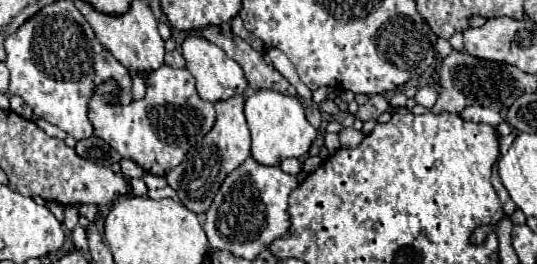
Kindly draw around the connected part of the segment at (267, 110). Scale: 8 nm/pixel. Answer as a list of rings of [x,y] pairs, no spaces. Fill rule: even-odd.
[[[259,89],[245,99],[245,117],[251,129],[251,157],[263,165],[279,165],[287,157],[301,157],[309,151],[317,137],[315,127],[305,119],[305,109],[297,97],[277,93],[273,89]]]

